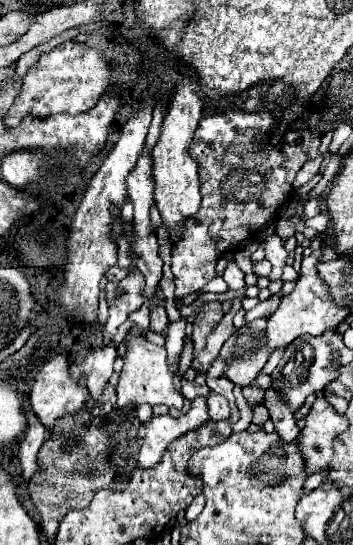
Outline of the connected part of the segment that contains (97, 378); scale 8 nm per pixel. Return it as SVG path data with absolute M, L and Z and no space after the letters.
M112 344L104 346L104 348L92 348L88 350L88 354L80 360L80 364L72 366L70 372L72 372L72 378L78 380L78 378L84 378L86 380L86 388L92 396L94 402L100 400L102 396L102 390L108 382L108 378L112 376L112 364L116 360L116 348Z

